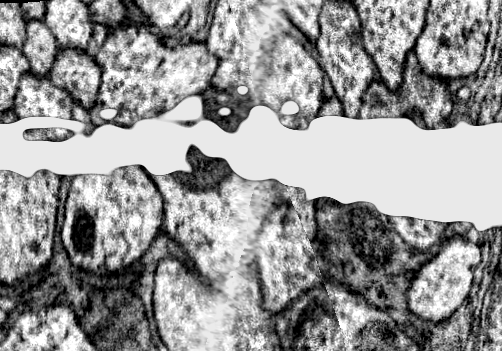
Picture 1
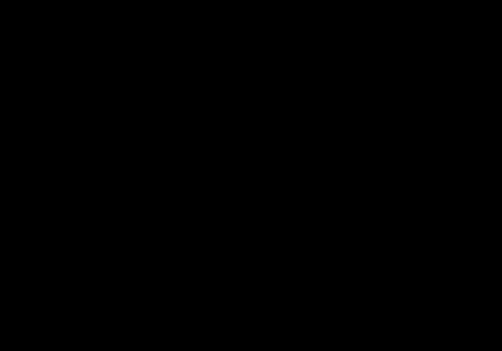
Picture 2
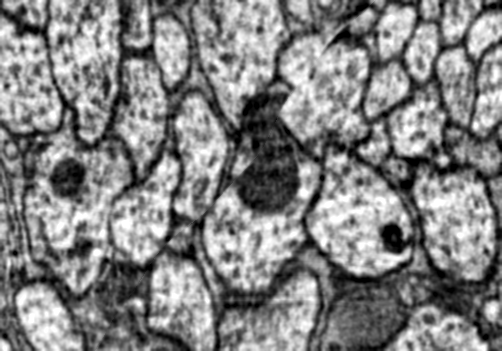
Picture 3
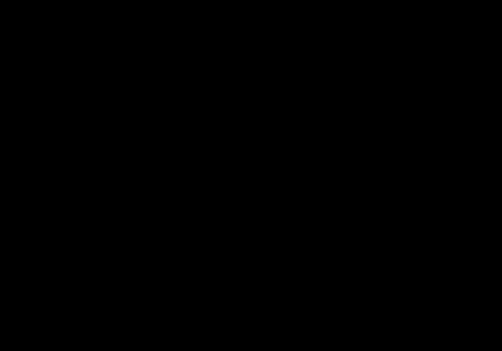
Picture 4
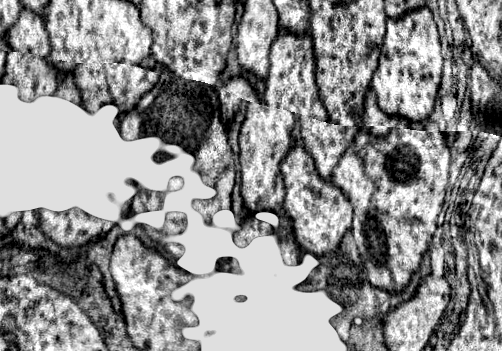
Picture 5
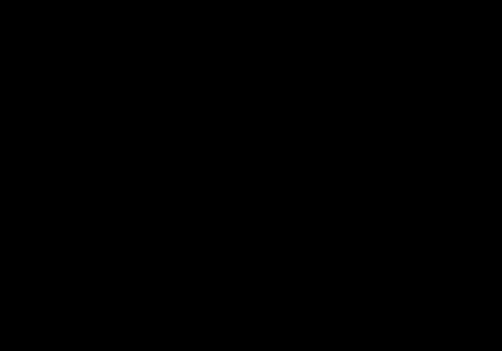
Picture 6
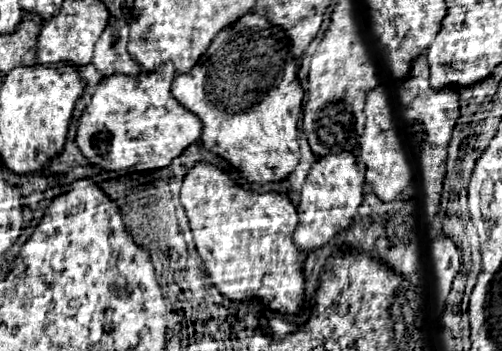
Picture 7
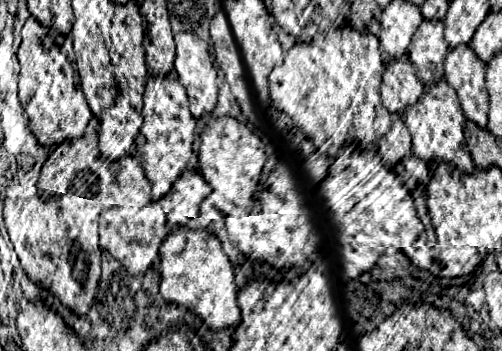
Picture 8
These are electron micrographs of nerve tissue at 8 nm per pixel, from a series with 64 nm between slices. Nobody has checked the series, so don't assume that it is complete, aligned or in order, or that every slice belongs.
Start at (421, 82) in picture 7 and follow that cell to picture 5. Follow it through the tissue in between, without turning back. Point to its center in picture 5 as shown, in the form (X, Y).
(398, 179)

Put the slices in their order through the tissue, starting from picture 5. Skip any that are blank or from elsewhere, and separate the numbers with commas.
5, 8, 3, 1, 7

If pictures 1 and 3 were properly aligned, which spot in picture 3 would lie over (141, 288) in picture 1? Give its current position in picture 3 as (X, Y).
(329, 286)

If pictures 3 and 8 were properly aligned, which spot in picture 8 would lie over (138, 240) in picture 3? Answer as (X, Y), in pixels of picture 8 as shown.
(130, 243)

